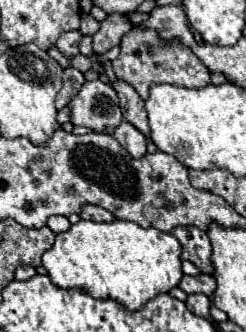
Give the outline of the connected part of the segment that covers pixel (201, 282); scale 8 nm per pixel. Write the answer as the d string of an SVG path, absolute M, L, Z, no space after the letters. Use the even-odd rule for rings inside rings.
M201 273L201 275L197 275L197 277L183 277L181 279L181 283L179 283L179 287L187 293L187 295L191 295L191 293L205 293L205 295L213 295L213 291L215 291L215 279L213 279L213 275L207 275L207 273Z

